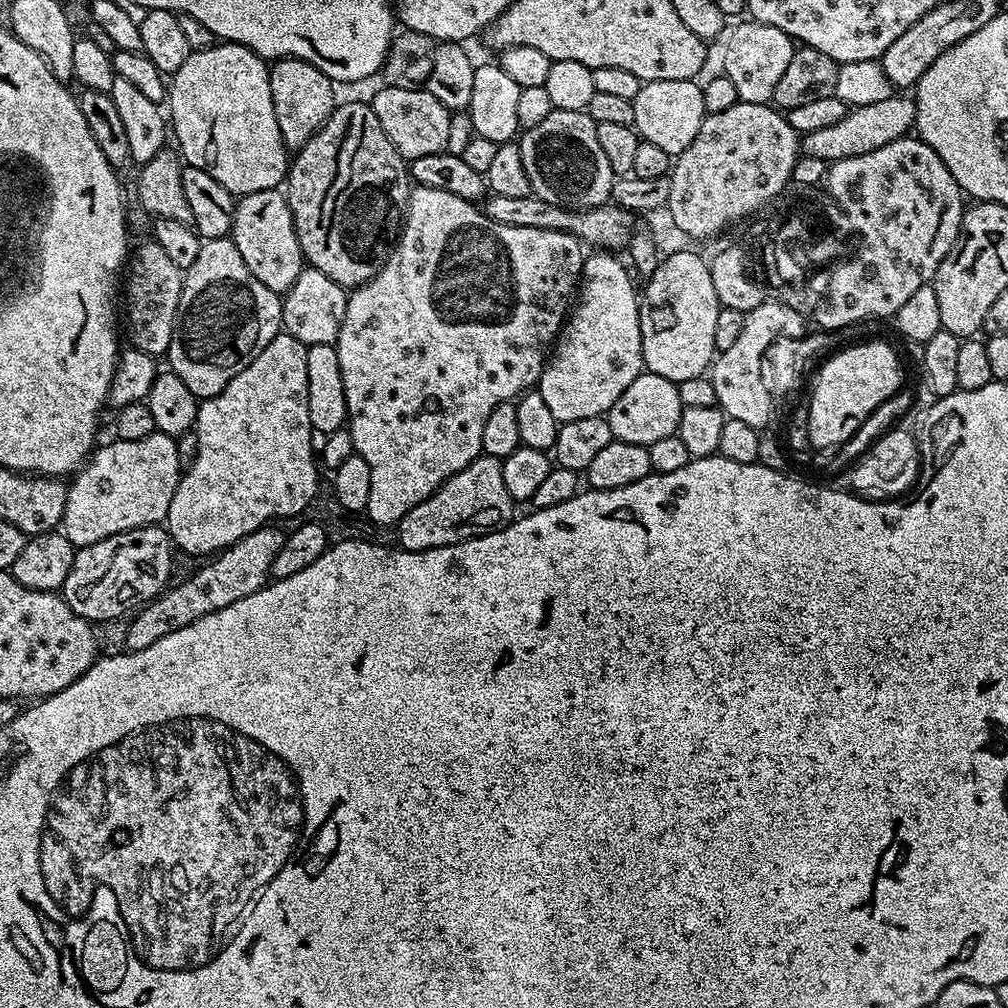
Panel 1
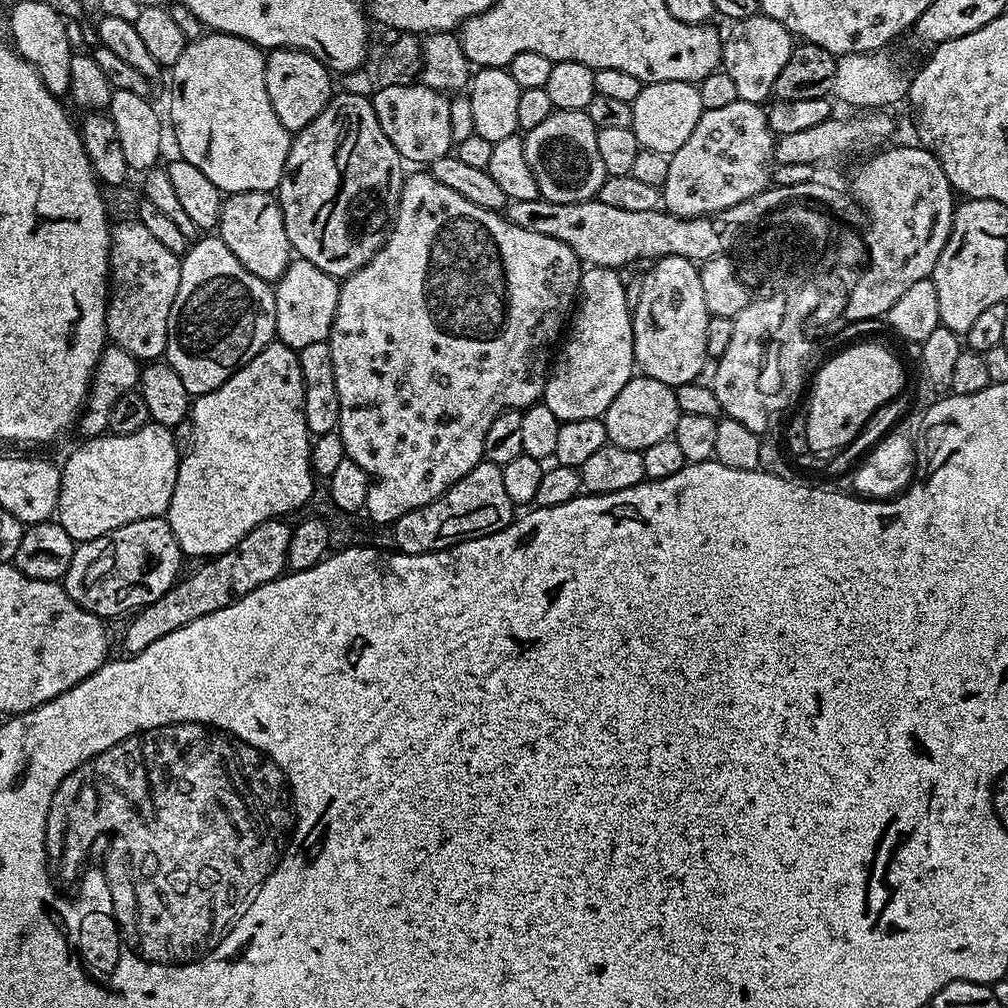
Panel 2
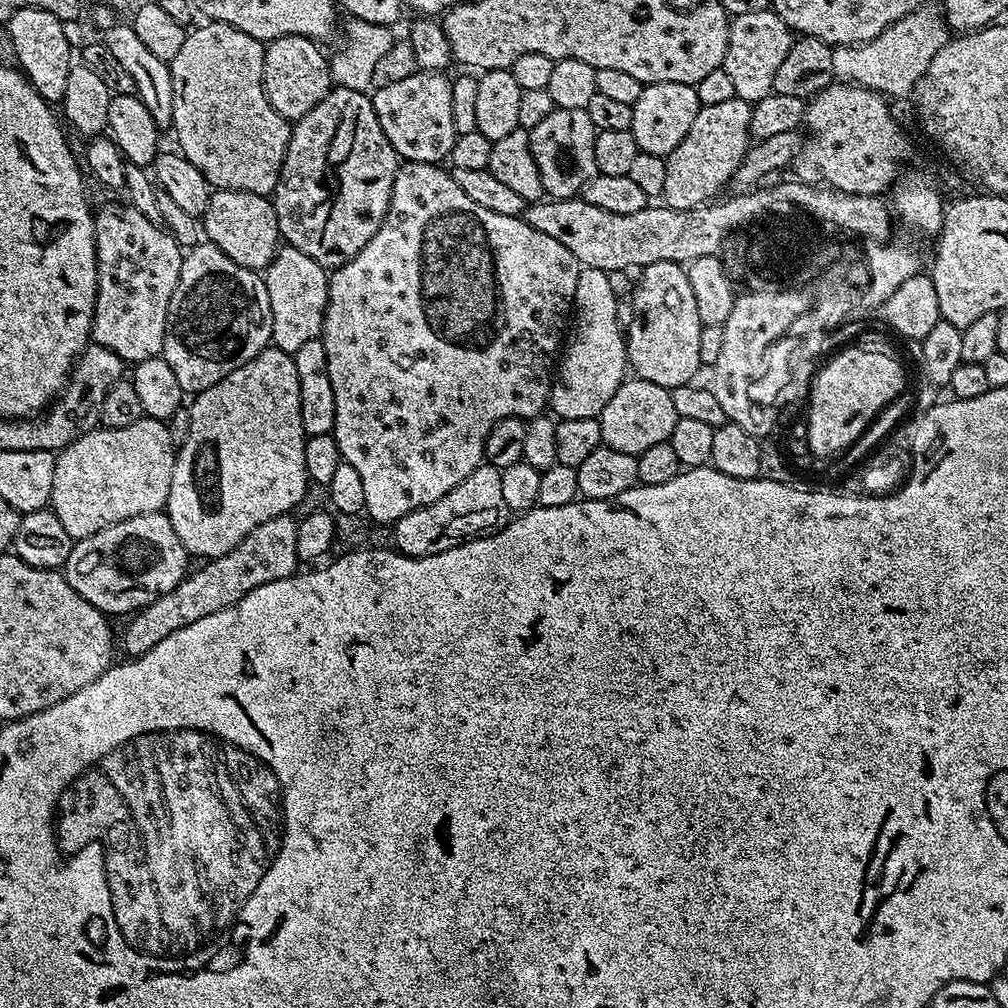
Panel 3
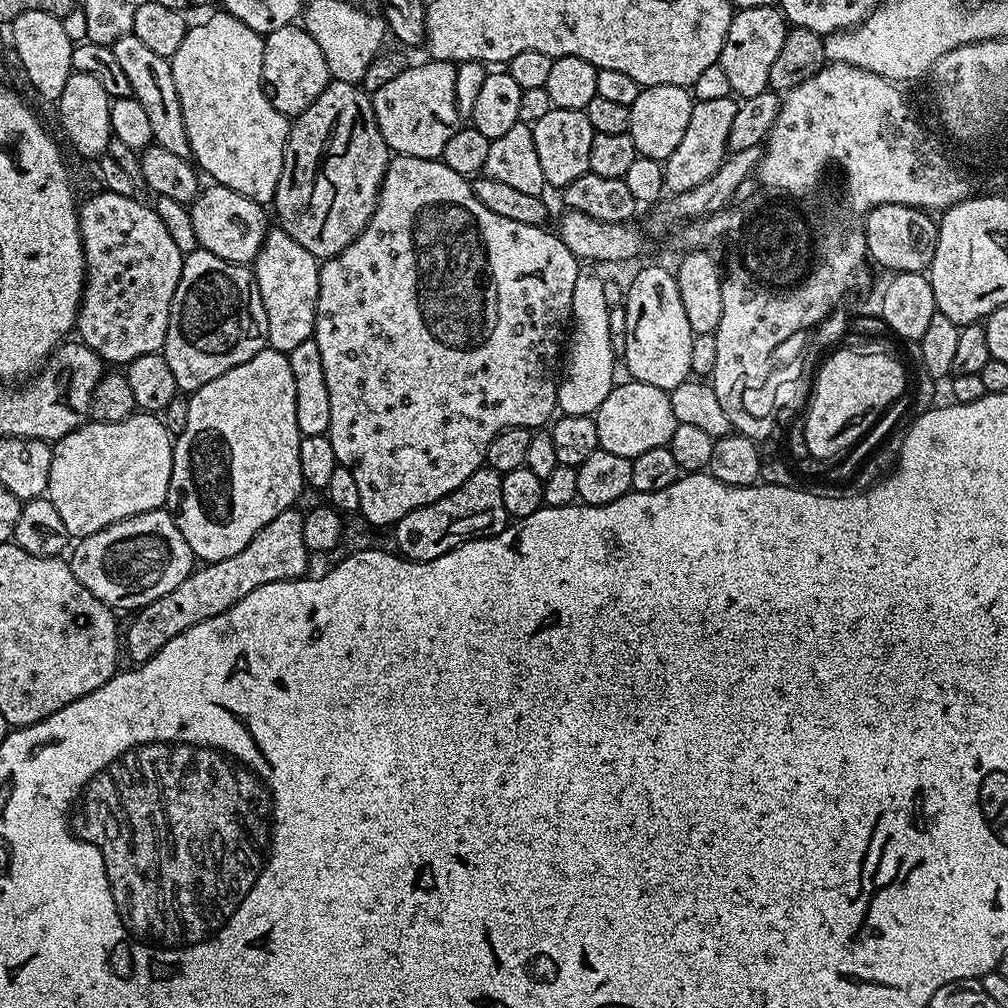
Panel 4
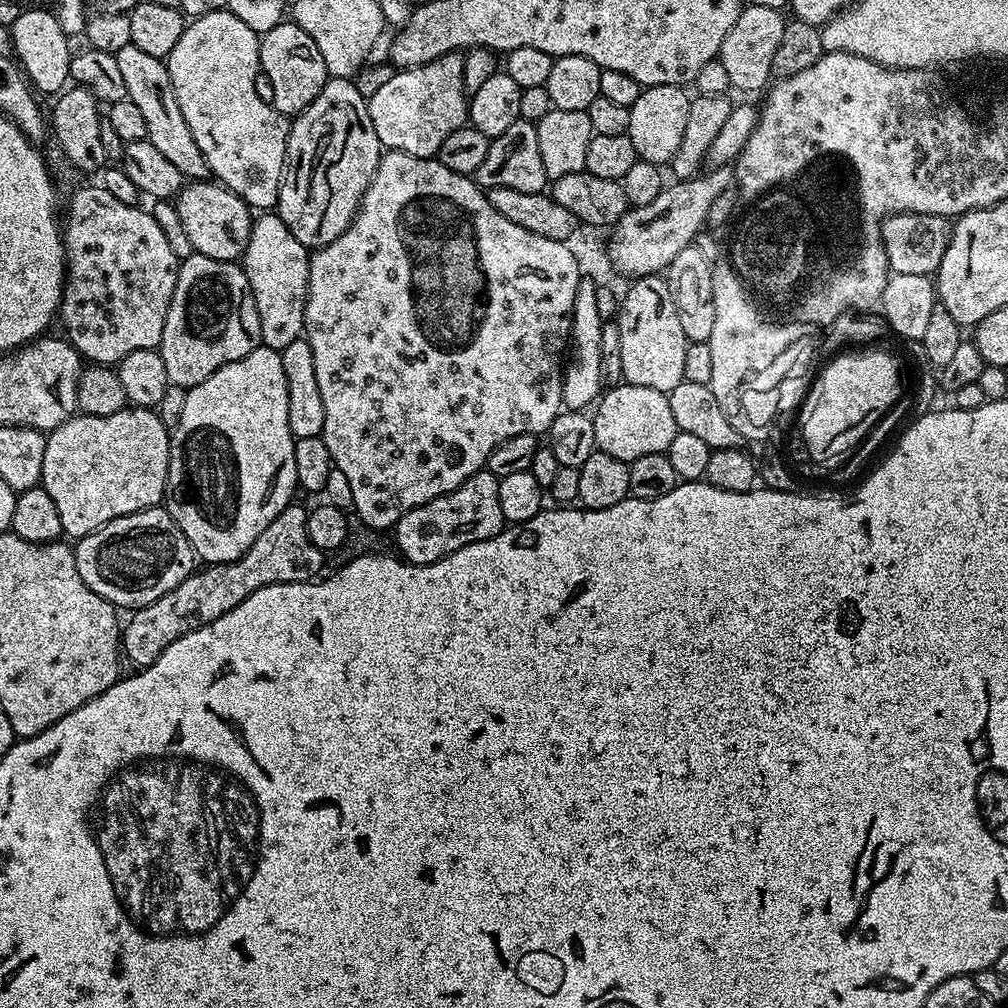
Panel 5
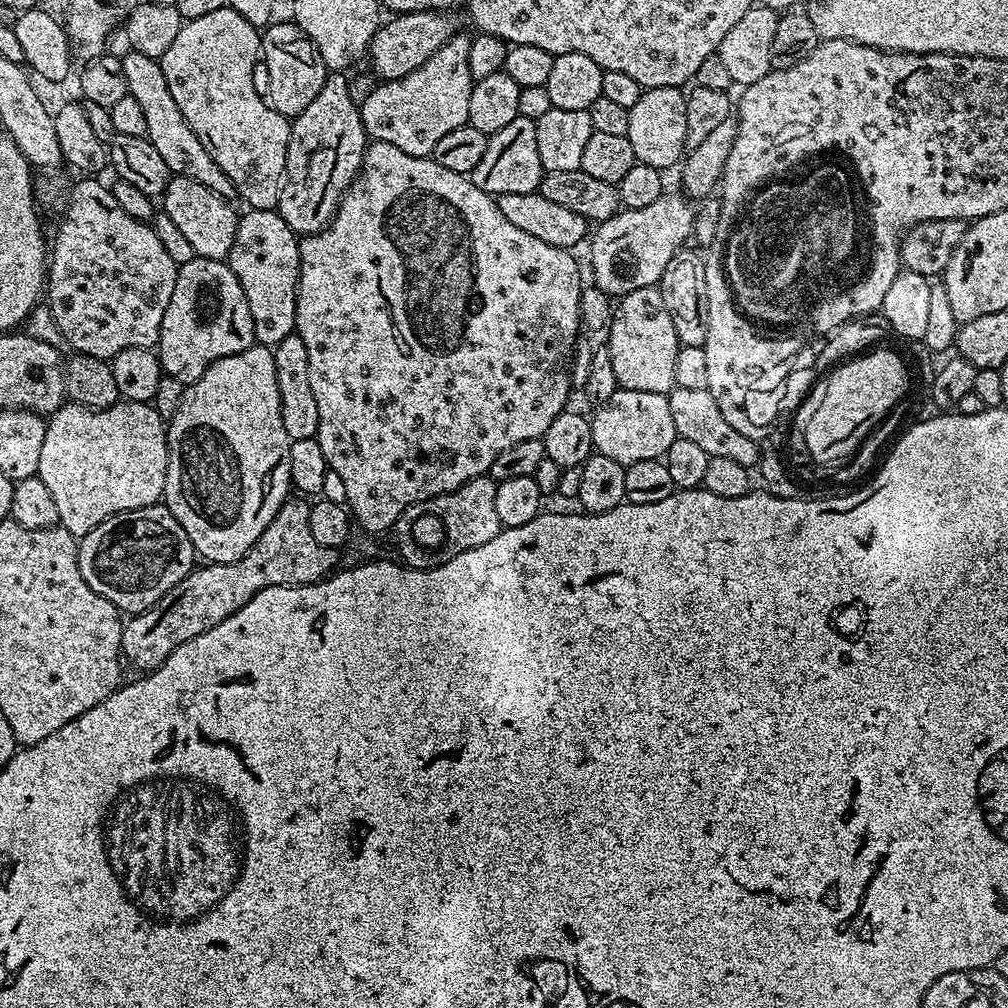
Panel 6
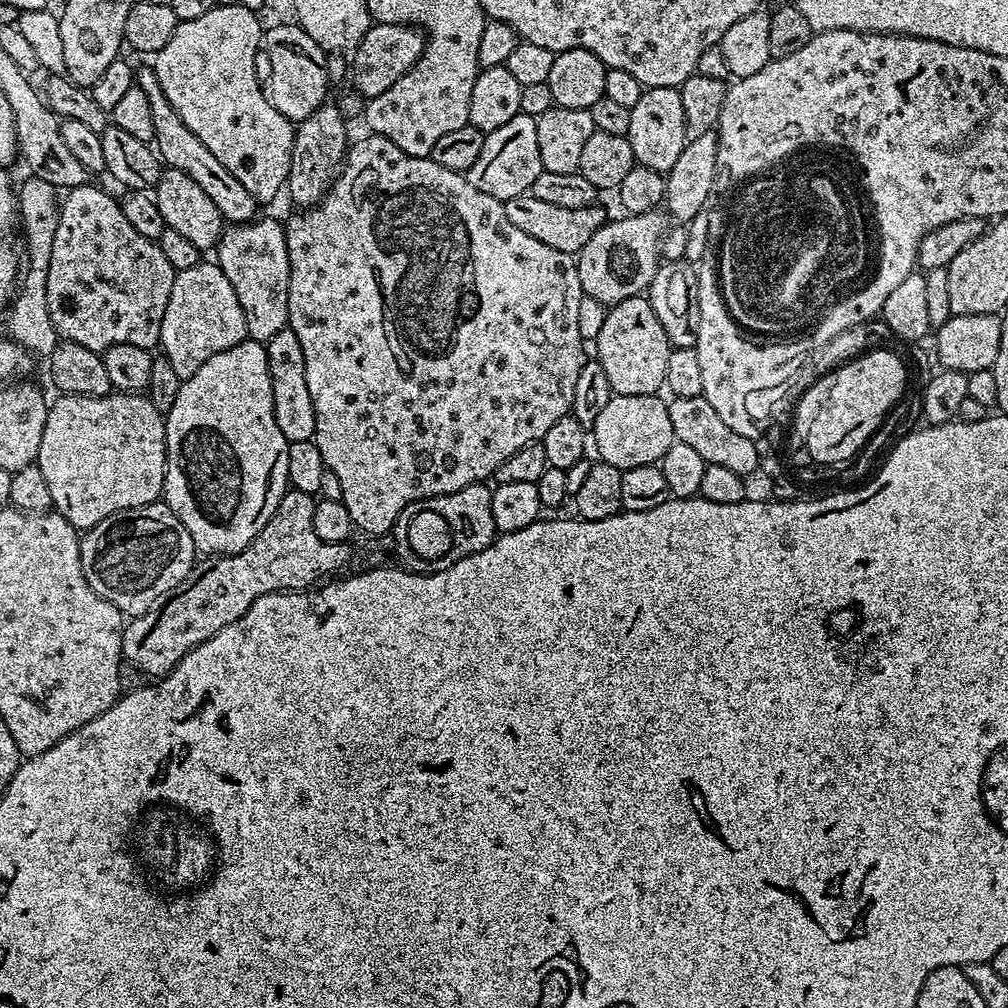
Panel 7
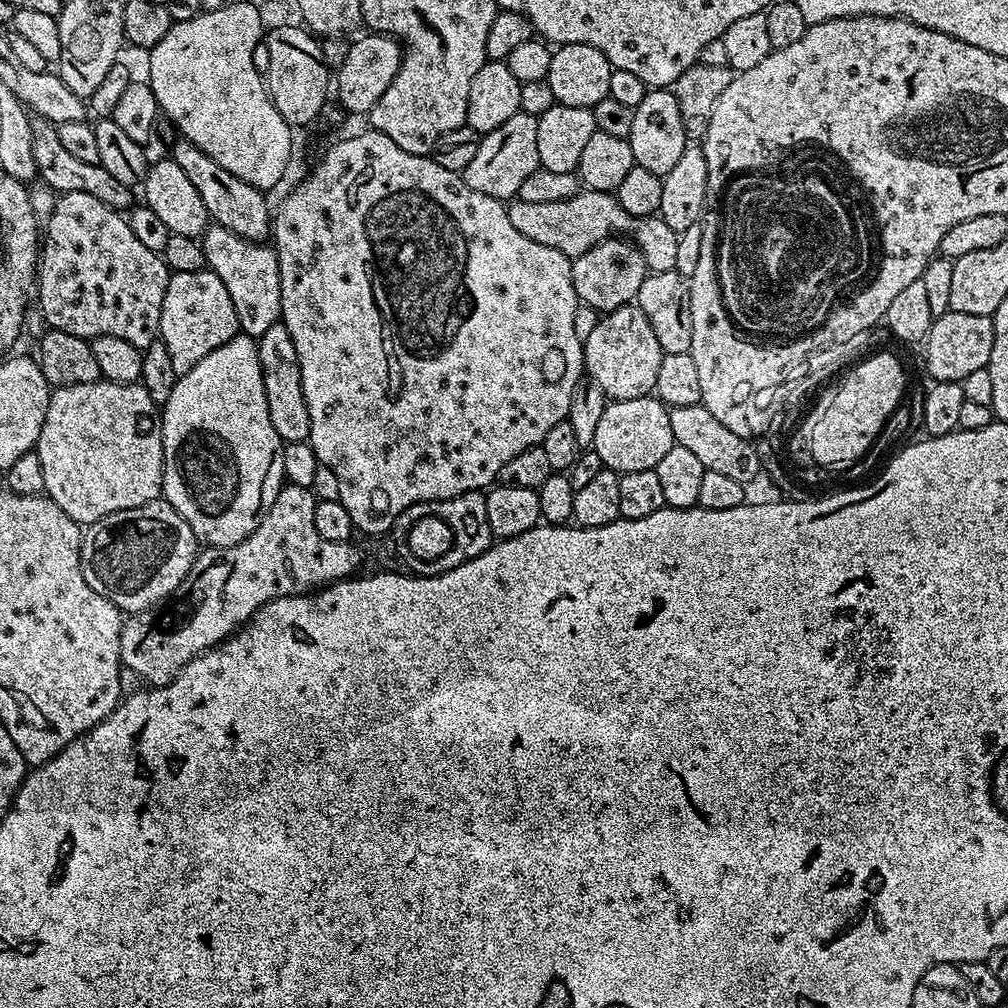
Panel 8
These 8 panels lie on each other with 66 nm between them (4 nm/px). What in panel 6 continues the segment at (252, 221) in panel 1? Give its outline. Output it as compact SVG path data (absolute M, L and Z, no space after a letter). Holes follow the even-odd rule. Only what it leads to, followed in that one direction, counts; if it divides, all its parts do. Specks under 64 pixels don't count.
M183 174L169 179L162 197L163 215L169 216L178 225L178 230L192 243L198 256L211 260L224 260L234 246L234 236L238 223L238 212L231 208L225 197L214 194L202 182Z

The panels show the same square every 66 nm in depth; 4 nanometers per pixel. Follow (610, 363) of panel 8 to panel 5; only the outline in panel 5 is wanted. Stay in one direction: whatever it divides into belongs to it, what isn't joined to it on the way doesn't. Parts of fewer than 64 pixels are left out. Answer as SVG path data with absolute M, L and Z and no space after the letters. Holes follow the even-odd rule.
M663 275L642 276L633 279L627 285L627 291L623 294L618 304L618 319L616 320L619 333L619 341L621 342L621 374L623 383L633 384L634 386L650 386L650 390L658 390L662 393L670 393L674 390L674 386L678 386L684 381L684 366L686 364L686 346L690 342L686 338L686 334L682 334L682 321L678 318L678 310L674 306L674 298L668 289L668 281Z

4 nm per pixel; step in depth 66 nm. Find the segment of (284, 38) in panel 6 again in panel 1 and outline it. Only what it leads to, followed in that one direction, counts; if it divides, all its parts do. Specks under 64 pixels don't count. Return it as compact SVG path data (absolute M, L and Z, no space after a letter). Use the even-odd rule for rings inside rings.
M285 58L269 67L270 98L274 102L274 118L278 118L278 130L284 139L284 147L298 150L310 142L310 138L330 118L335 110L338 97L334 81L310 62Z

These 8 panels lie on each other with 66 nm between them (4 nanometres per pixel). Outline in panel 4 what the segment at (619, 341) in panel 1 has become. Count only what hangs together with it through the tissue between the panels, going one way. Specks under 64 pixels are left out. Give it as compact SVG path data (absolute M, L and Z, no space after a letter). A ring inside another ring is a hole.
M592 270L580 271L574 282L570 339L566 344L566 359L562 364L562 375L556 385L556 406L565 416L592 416L602 406L602 402L606 402L606 394L610 394L614 381L617 379L615 376L616 364L618 368L618 355L610 340L611 307L606 302L603 284L604 282Z

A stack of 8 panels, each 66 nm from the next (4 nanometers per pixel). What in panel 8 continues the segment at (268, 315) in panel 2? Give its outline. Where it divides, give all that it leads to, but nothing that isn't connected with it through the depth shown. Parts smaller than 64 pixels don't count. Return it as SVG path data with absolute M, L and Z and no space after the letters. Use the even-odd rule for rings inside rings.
M203 268L193 272L172 272L166 286L166 298L162 298L162 318L160 319L159 339L164 341L169 350L177 377L182 377L210 350L218 350L230 338L240 332L238 314L234 302L230 302L230 293L218 274Z

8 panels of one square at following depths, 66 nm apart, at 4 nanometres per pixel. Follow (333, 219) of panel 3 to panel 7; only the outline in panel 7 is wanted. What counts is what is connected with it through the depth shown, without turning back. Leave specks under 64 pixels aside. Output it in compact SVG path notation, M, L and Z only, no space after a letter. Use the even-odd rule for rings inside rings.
M325 102L313 116L295 125L296 137L292 143L292 161L288 171L286 196L301 209L307 210L323 200L329 187L343 165L344 157L350 147L345 117L335 103Z

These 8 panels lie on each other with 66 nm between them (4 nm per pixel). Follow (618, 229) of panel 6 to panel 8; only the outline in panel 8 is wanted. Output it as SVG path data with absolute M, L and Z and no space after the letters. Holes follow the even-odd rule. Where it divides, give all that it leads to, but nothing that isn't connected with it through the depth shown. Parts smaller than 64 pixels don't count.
M628 238L603 240L598 246L586 250L586 254L572 260L572 281L577 301L586 307L595 308L600 314L633 303L647 275L649 271L642 254Z

